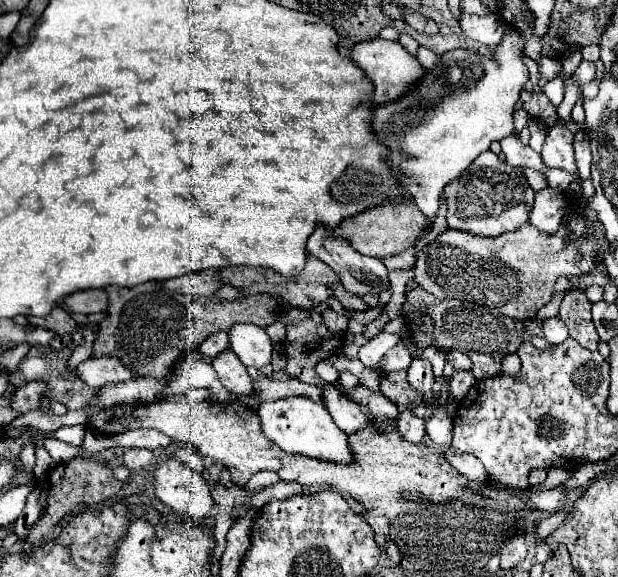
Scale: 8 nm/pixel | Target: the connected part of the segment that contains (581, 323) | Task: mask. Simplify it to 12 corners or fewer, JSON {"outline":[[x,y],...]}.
{"outline":[[567,290],[559,318],[587,350],[599,336],[583,290]]}

